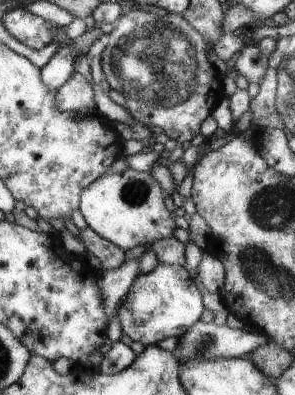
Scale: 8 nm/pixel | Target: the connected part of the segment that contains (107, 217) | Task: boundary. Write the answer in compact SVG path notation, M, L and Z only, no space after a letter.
M127 168L120 174L105 174L83 189L78 210L87 228L123 251L137 245L150 246L154 241L173 237L177 223L165 206L165 193L150 174Z

